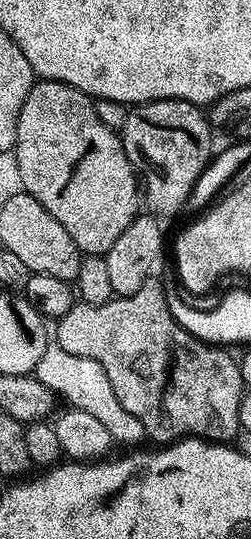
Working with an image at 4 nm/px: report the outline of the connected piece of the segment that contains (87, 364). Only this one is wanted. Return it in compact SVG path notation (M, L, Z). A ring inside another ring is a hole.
M57 342L47 343L44 354L40 358L40 362L34 367L33 375L38 377L41 384L54 393L55 397L67 400L67 405L70 408L78 408L81 412L90 414L92 418L99 420L108 429L108 434L111 441L122 444L136 444L140 441L145 441L147 437L144 426L141 425L138 418L133 417L124 406L120 405L120 400L116 397L116 392L112 388L112 384L108 379L108 374L105 373L104 368L100 362L95 359L80 358L76 354L68 354L68 350L61 348Z

